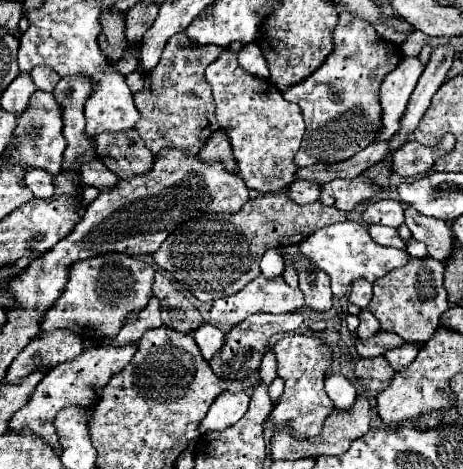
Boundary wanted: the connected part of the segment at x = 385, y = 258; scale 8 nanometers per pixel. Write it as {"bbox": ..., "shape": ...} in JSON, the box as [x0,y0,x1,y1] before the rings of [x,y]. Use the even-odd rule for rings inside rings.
{"bbox":[298,221,412,299],"shape":[[[356,221],[334,223],[334,225],[328,225],[324,229],[312,233],[306,241],[302,241],[298,245],[298,251],[300,251],[302,257],[310,259],[312,265],[316,265],[326,275],[330,275],[330,279],[332,279],[332,293],[338,299],[346,295],[348,285],[352,285],[354,281],[366,279],[366,281],[372,283],[378,277],[384,277],[388,271],[392,271],[396,267],[404,267],[412,259],[408,255],[408,251],[404,251],[404,249],[378,245],[370,237],[366,227],[362,223],[356,223]]]}

